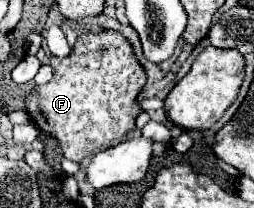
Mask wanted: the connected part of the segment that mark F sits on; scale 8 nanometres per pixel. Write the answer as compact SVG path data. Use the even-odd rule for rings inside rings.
M114 29L84 33L68 57L52 55L50 61L54 77L28 93L26 111L40 131L58 139L64 157L78 163L134 129L134 119L140 115L136 97L146 83L146 71L122 33Z

